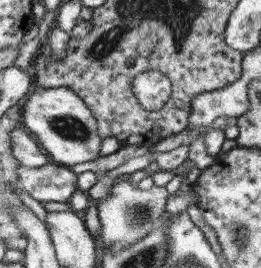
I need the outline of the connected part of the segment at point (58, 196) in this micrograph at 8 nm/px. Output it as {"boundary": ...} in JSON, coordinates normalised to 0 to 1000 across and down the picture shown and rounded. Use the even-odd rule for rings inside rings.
{"boundary":[[[218,608],[169,623],[69,623],[69,694],[153,757],[261,757],[291,713],[299,649]]]}

